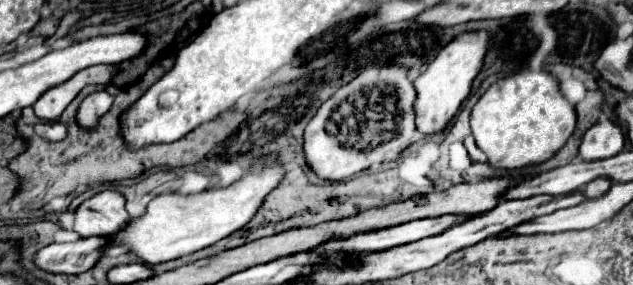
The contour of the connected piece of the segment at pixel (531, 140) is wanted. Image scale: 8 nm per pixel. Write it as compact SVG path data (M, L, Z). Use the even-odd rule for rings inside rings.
M520 70L500 78L482 94L470 114L476 144L486 152L492 166L506 170L518 170L548 160L570 138L576 120L576 106L566 100L556 76L546 70Z

